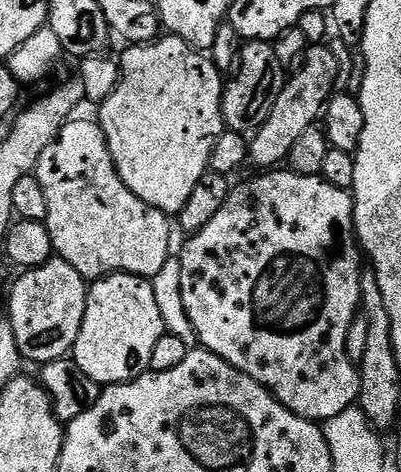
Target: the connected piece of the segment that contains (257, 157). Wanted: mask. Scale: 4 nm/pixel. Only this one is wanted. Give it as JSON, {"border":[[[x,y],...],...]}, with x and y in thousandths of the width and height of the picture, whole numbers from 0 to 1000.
{"border":[[[813,95],[766,97],[748,140],[716,165],[698,206],[688,206],[668,256],[631,280],[618,303],[621,343],[633,343],[643,358],[683,358],[701,347],[693,345],[701,337],[703,343],[721,339],[728,307],[758,284],[758,273],[796,258],[813,216],[835,199],[840,161],[843,117],[823,110]]]}

